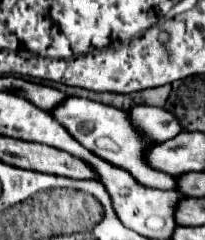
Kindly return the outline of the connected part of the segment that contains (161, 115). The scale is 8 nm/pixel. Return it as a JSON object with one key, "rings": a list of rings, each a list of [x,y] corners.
{"rings":[[[135,106],[131,114],[133,114],[133,122],[137,122],[137,126],[145,130],[145,134],[153,134],[157,142],[165,142],[169,138],[175,138],[179,132],[183,132],[179,118],[165,108]]]}

